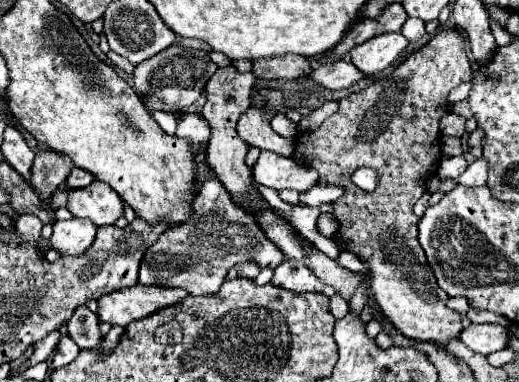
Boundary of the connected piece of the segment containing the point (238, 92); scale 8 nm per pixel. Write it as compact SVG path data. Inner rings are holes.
M227 66L227 68L219 68L207 82L205 86L205 98L207 102L203 104L203 118L209 122L211 126L211 140L207 146L207 164L213 168L213 172L217 174L217 178L221 180L221 184L229 190L229 194L233 196L233 200L237 196L241 196L241 192L253 188L249 176L251 170L245 164L245 156L249 146L237 136L237 120L239 116L251 106L251 92L253 92L253 84L256 77L248 73L237 72L235 66Z

